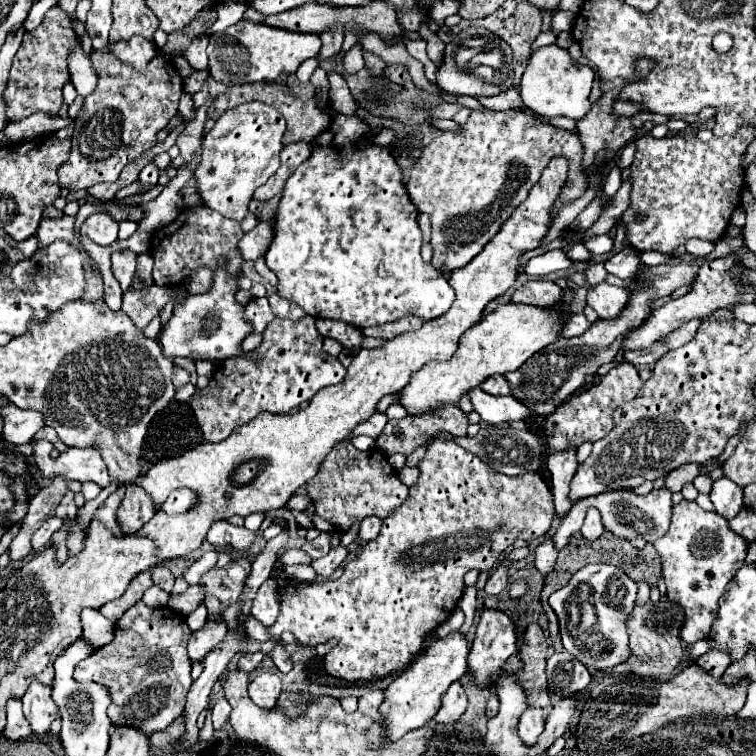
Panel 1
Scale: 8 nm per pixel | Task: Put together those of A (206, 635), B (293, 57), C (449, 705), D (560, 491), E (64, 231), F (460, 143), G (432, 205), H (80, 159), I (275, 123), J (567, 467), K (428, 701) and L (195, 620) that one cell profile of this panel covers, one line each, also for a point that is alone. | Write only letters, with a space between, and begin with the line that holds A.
A
B
C
D J
E
F G
H
I
K
L

